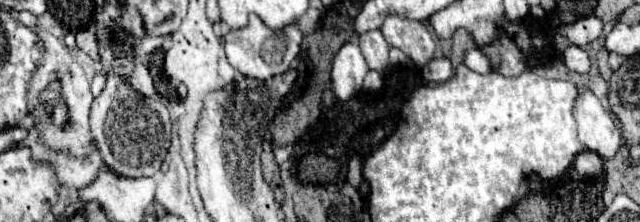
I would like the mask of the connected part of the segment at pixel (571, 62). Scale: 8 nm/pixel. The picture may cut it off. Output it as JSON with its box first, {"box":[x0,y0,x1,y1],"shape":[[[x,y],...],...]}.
{"box":[563,46,589,74],"shape":[[[569,46],[563,50],[563,60],[565,60],[565,66],[573,72],[579,72],[583,74],[585,72],[585,64],[589,64],[589,58],[587,54],[579,48],[579,46]]]}

